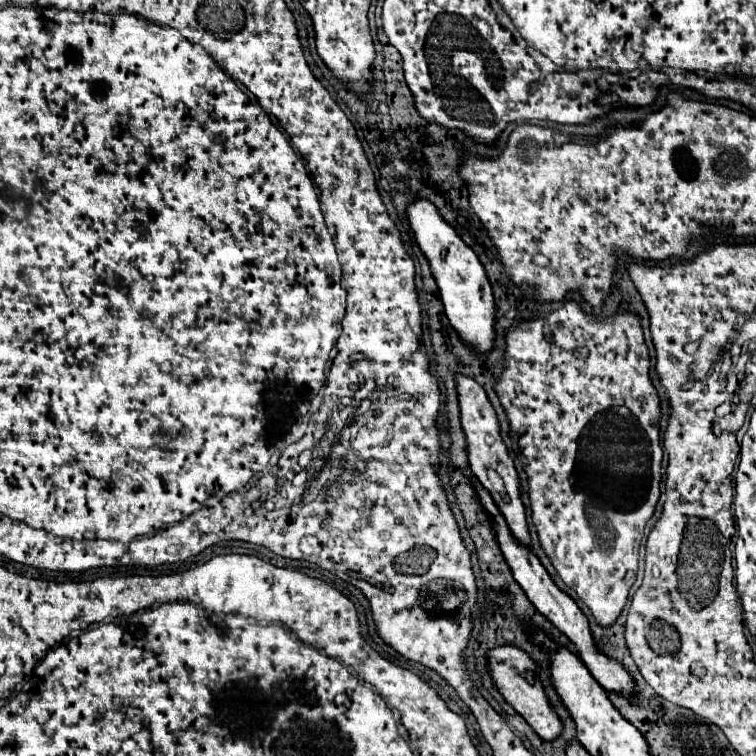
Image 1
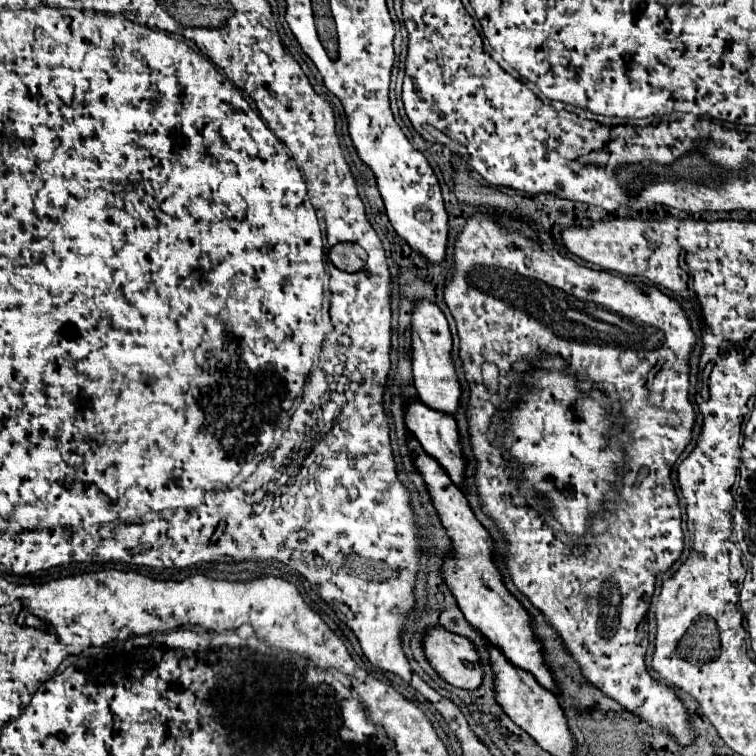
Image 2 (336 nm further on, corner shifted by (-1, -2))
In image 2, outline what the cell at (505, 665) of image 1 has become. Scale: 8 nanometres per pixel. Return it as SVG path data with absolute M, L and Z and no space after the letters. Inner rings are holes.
M430 626L422 640L426 660L448 684L464 690L476 690L482 682L478 652L464 636L454 636L446 628Z

